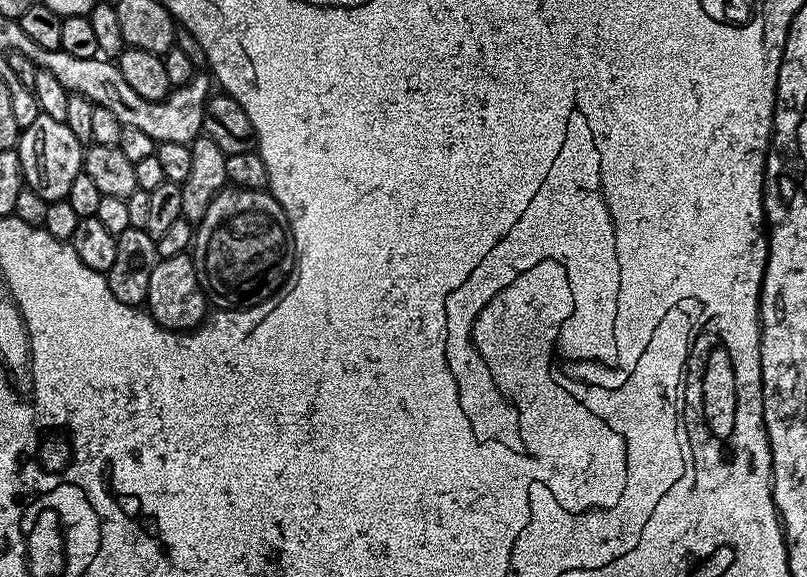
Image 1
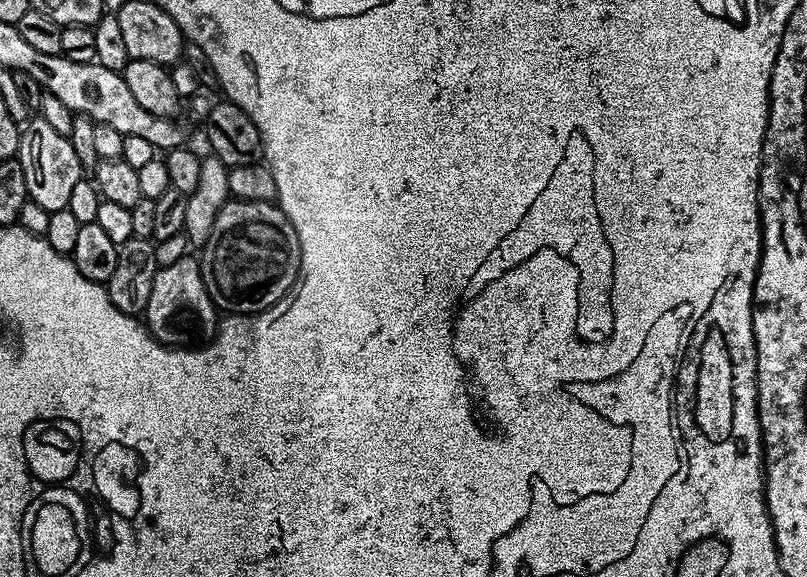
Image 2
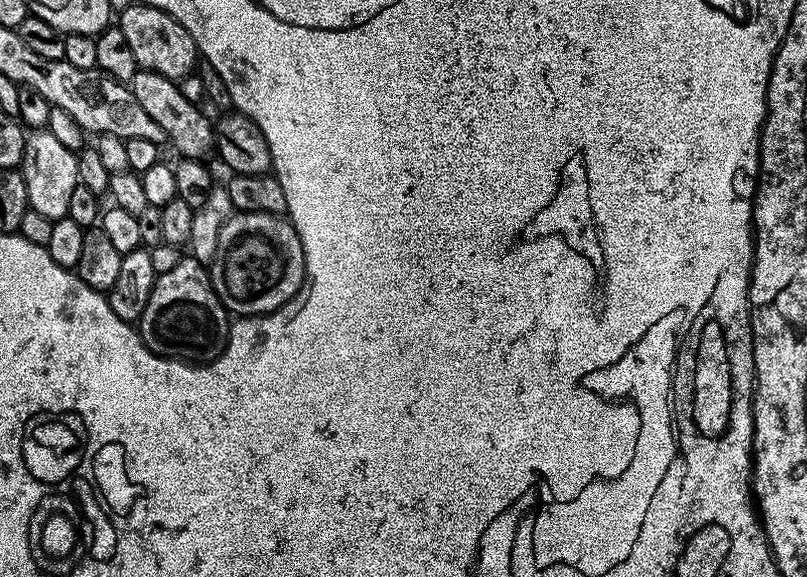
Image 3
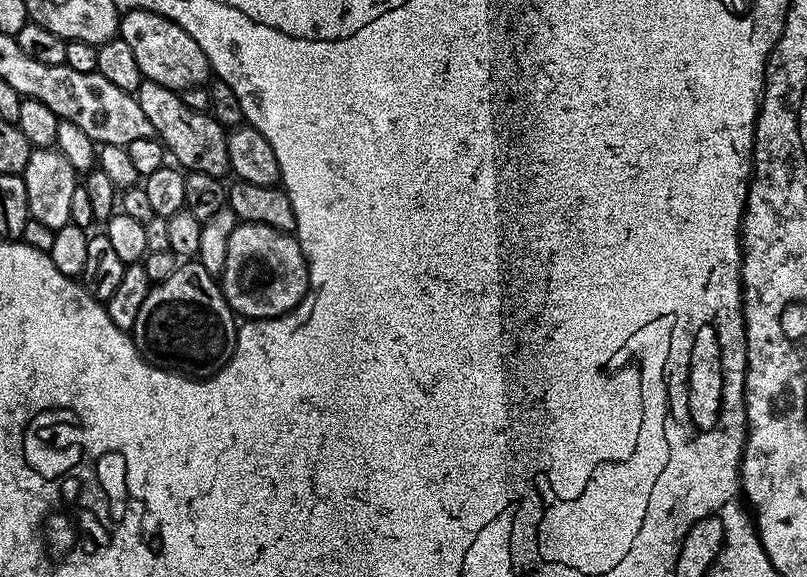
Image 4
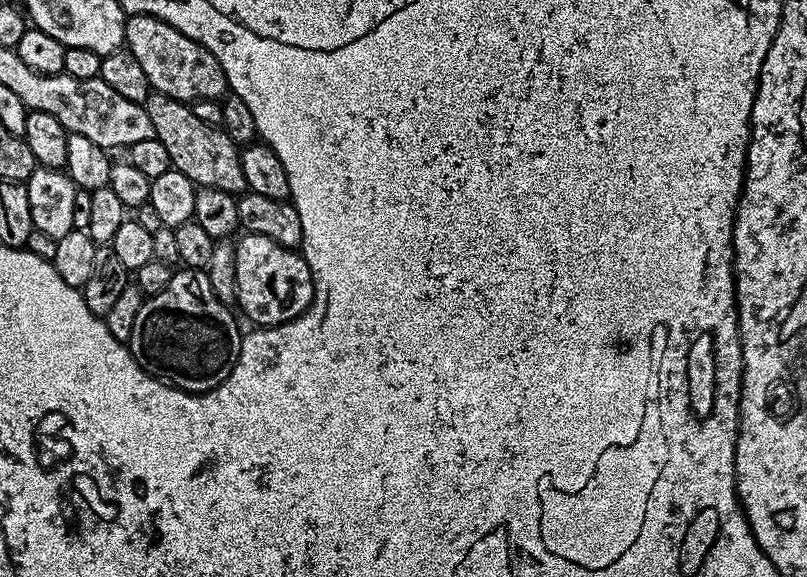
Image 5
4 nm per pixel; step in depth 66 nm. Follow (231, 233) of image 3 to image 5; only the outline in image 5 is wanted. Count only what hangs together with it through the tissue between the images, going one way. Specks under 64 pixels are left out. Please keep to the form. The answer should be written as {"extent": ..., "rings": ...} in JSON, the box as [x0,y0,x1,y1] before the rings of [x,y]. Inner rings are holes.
{"extent":[235,232,314,326],"rings":[[[249,232],[241,235],[240,241],[235,241],[236,249],[236,304],[241,308],[256,326],[271,326],[285,324],[298,318],[307,310],[314,298],[314,282],[312,271],[299,251],[282,246],[271,238],[262,238],[262,234]]]}

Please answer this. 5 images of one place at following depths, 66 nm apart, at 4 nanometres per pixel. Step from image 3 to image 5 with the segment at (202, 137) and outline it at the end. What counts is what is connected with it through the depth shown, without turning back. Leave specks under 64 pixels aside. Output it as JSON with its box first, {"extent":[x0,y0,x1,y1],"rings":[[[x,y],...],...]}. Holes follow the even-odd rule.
{"extent":[145,93,248,194],"rings":[[[149,93],[145,108],[154,125],[156,139],[170,153],[173,169],[184,174],[195,186],[217,188],[233,194],[248,191],[239,149],[225,130],[202,122],[187,103],[160,93]]]}

